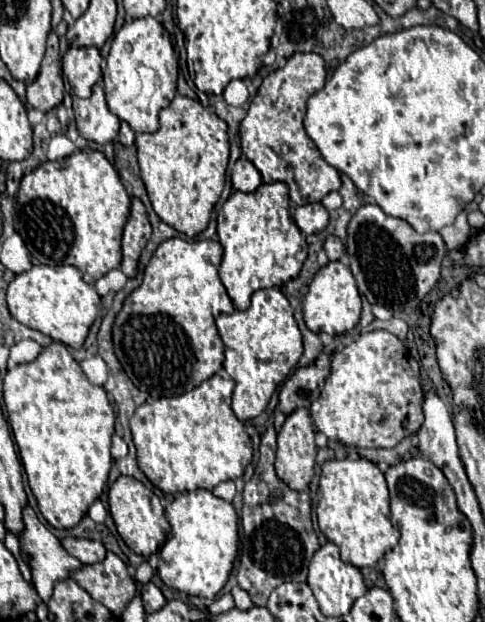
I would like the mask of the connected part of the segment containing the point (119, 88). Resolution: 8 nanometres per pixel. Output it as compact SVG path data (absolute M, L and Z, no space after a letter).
M141 17L127 21L113 37L103 71L109 111L121 121L127 121L137 133L155 133L159 129L159 111L169 105L177 93L178 69L171 37L159 19Z

